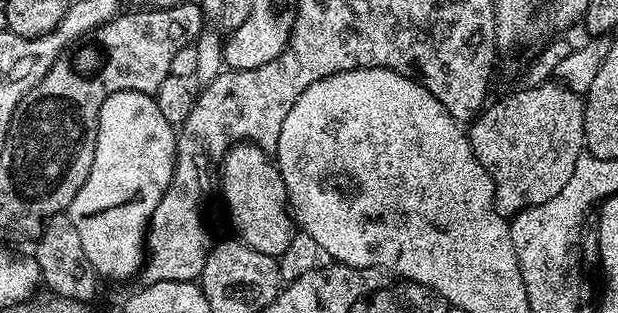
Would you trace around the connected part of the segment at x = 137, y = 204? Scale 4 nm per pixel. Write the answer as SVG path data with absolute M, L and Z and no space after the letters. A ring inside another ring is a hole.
M115 92L106 98L106 102L102 102L94 141L94 166L90 166L90 174L86 182L82 182L82 190L74 194L74 202L70 202L67 210L97 277L128 280L139 273L146 259L148 223L152 221L152 212L162 202L164 191L172 181L172 171L176 165L176 133L174 125L166 122L162 110L158 110L155 95Z

